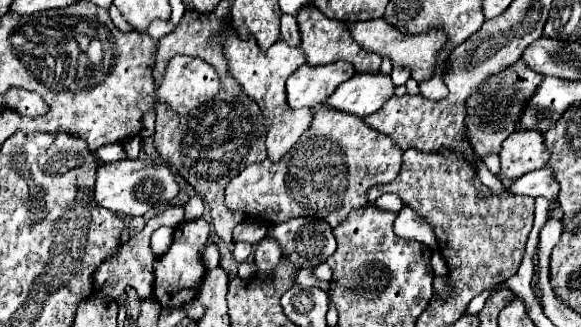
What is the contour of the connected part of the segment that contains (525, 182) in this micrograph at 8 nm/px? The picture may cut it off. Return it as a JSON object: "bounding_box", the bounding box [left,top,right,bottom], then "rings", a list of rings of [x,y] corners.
{"bounding_box":[510,167,558,219],"rings":[[[542,167],[542,169],[522,175],[520,179],[516,179],[510,191],[516,195],[546,197],[550,203],[548,219],[551,218],[552,201],[558,199],[558,181],[554,179],[554,171],[550,167]]]}

